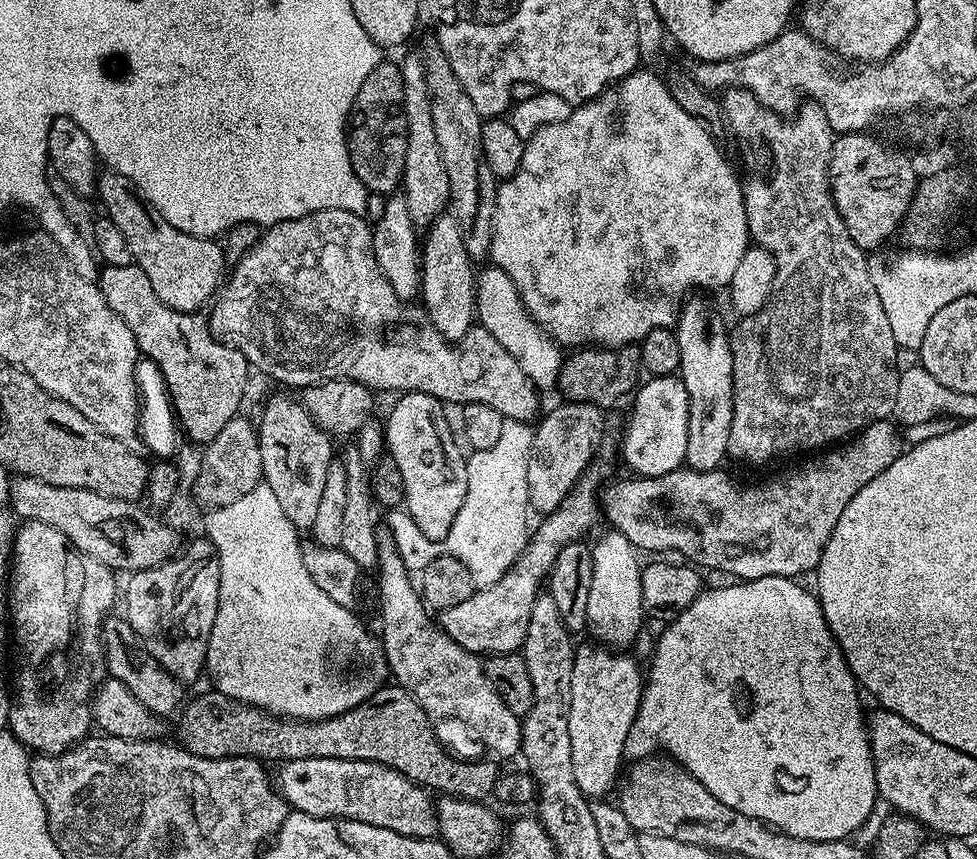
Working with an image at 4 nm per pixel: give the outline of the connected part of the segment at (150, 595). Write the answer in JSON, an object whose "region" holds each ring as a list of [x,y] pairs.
{"region":[[[211,540],[187,541],[179,554],[153,568],[133,572],[127,577],[128,589],[122,592],[122,608],[126,613],[128,625],[136,631],[136,639],[144,645],[146,651],[181,682],[189,682],[199,672],[203,673],[208,658],[208,639],[210,630],[214,630],[214,618],[218,610],[218,590],[220,589],[220,557]]]}

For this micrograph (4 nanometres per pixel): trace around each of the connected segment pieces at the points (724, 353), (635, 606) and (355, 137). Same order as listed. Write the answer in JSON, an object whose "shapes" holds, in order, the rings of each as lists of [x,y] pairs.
{"shapes":[[[[685,299],[680,319],[674,325],[678,338],[678,347],[682,350],[679,377],[686,386],[686,394],[690,398],[690,414],[688,415],[688,433],[686,434],[686,454],[684,464],[699,472],[714,472],[728,456],[730,442],[730,422],[732,421],[732,341],[729,329],[708,309],[704,300]]],[[[608,530],[597,544],[591,545],[592,561],[594,562],[594,575],[590,577],[590,595],[586,601],[586,625],[587,631],[593,632],[595,639],[605,646],[620,650],[628,644],[640,632],[640,623],[646,620],[644,607],[642,606],[642,578],[640,570],[642,560],[639,560],[638,550],[631,544],[621,532]]],[[[382,60],[366,76],[352,104],[346,129],[347,152],[354,174],[369,193],[393,195],[403,181],[408,133],[403,101],[404,83],[399,65]]]]}

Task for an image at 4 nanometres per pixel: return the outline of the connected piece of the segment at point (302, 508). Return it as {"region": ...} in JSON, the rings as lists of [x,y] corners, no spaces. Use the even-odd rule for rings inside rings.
{"region":[[[272,396],[258,419],[258,435],[262,450],[263,483],[274,490],[286,518],[297,530],[311,529],[318,514],[322,489],[326,486],[326,470],[334,458],[333,437],[314,422],[307,408],[292,396]]]}

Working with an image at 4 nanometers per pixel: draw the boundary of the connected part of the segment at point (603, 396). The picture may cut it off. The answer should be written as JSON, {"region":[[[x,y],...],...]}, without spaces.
{"region":[[[584,346],[563,357],[560,365],[561,392],[565,401],[588,401],[603,410],[609,410],[620,399],[631,397],[634,389],[641,383],[642,369],[640,366],[640,349],[636,346],[623,348],[601,348]]]}

